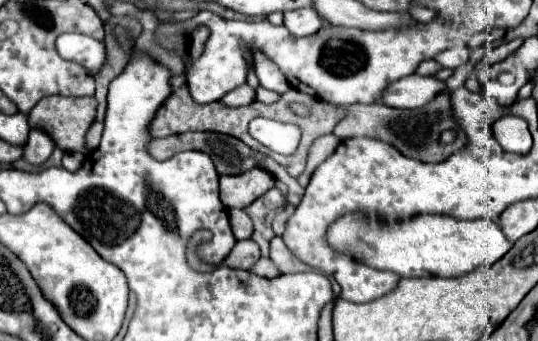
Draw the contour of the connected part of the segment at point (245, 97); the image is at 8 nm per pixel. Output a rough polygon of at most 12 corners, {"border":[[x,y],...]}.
{"border":[[245,83],[227,93],[221,102],[230,107],[250,104],[255,90]]}

